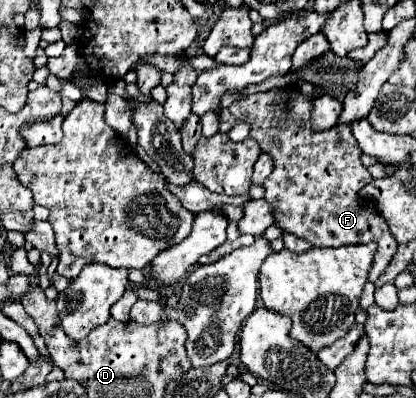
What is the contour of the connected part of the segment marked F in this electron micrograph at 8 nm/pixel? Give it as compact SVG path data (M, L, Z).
M273 88L263 94L251 94L237 102L233 102L229 108L221 108L219 112L219 132L227 134L233 126L247 122L251 126L249 136L255 138L261 146L261 152L269 154L275 162L273 172L265 180L265 200L273 206L275 226L291 232L313 246L341 246L341 244L377 244L377 258L369 271L368 280L375 282L389 266L393 254L397 252L397 240L389 232L387 220L379 214L377 206L371 200L365 200L361 196L361 188L367 186L373 176L361 162L361 148L357 146L357 140L351 134L349 124L337 124L325 132L313 132L311 130L311 102L307 96L303 96L295 88Z

